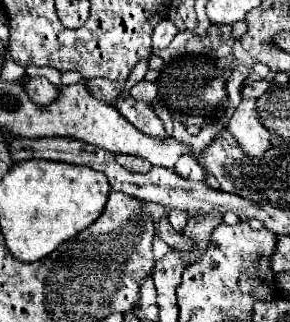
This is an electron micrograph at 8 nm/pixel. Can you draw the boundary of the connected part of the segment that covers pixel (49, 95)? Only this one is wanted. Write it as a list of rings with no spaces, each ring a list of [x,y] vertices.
[[[34,77],[34,79],[28,79],[26,93],[38,107],[46,107],[60,97],[60,87],[52,85],[46,77]]]

